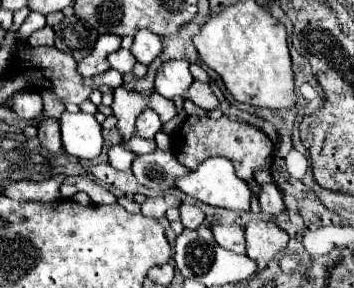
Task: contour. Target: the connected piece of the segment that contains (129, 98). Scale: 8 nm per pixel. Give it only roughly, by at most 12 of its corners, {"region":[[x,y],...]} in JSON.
{"region":[[115,89],[113,113],[123,140],[135,137],[149,93]]}

